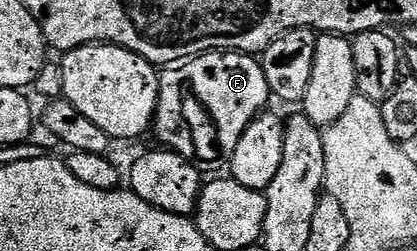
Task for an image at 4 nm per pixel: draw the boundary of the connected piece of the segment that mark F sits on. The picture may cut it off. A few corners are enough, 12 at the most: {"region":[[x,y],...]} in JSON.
{"region":[[238,50],[160,73],[153,134],[200,171],[230,163],[272,98]]}

